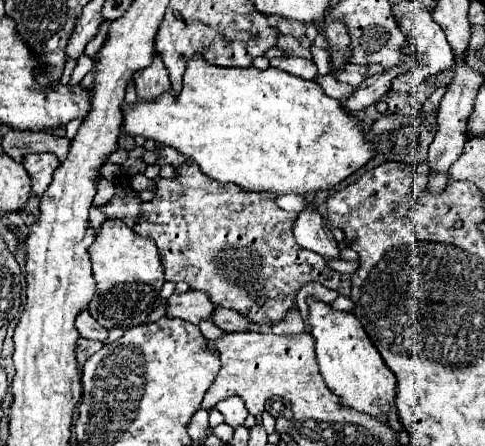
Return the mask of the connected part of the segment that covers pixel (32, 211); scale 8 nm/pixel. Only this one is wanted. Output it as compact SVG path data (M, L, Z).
M29 153L23 159L23 167L27 169L27 173L31 177L31 195L29 195L27 205L19 213L37 219L41 215L41 211L39 211L41 197L45 195L47 187L51 185L51 179L53 179L55 169L59 167L59 161L53 153Z

